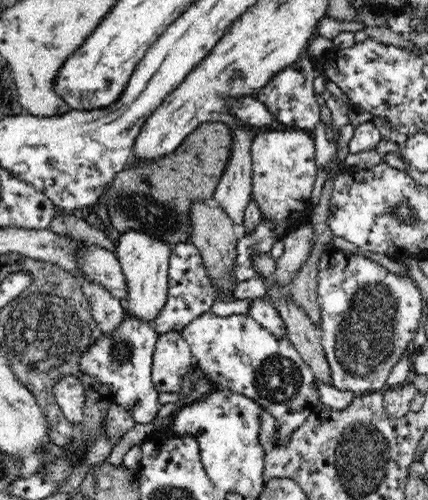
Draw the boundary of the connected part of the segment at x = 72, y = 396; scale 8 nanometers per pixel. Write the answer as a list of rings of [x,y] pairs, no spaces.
[[[68,374],[57,380],[53,385],[52,393],[66,420],[70,420],[74,425],[79,425],[84,421],[86,392],[82,382],[76,376]]]

